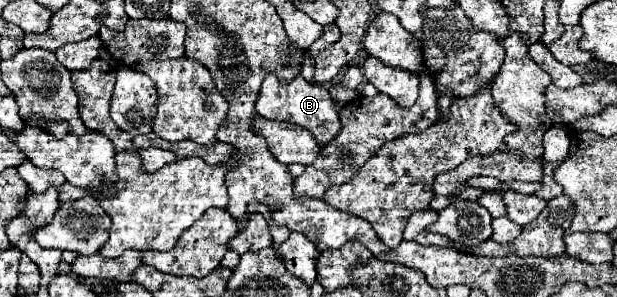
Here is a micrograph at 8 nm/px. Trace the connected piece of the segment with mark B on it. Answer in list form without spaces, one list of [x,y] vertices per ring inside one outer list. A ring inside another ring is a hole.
[[[267,75],[261,85],[261,95],[255,103],[255,111],[265,119],[287,121],[307,129],[313,135],[313,139],[319,141],[319,147],[325,147],[327,143],[331,143],[331,139],[335,139],[341,131],[339,111],[335,109],[335,103],[331,101],[329,91],[323,85],[307,83],[303,77],[295,77],[291,83],[281,83],[275,75]]]

